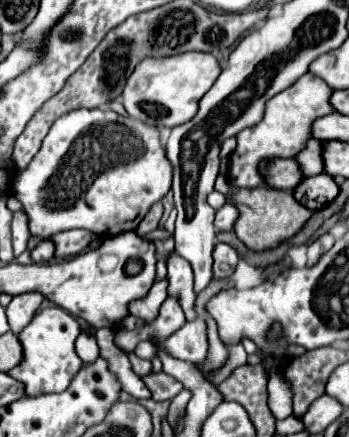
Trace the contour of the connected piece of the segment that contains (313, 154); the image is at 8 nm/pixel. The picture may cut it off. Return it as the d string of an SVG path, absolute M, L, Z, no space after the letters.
M308 140L306 148L294 156L304 176L316 176L322 172L322 140Z

